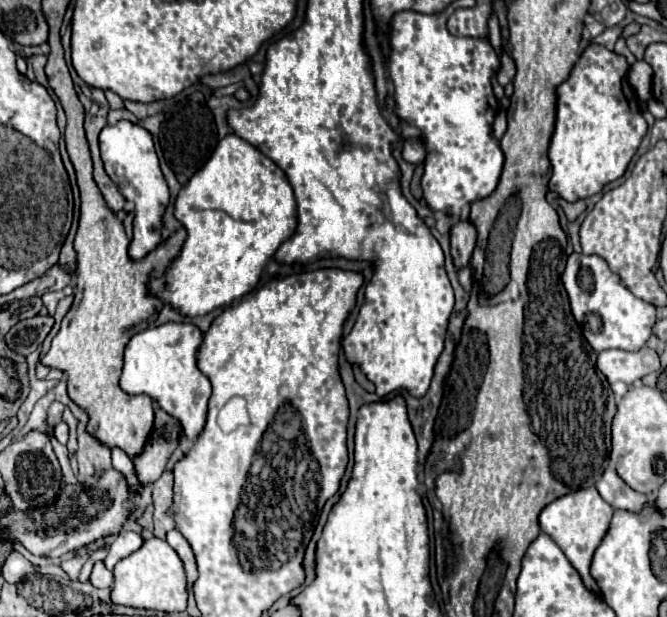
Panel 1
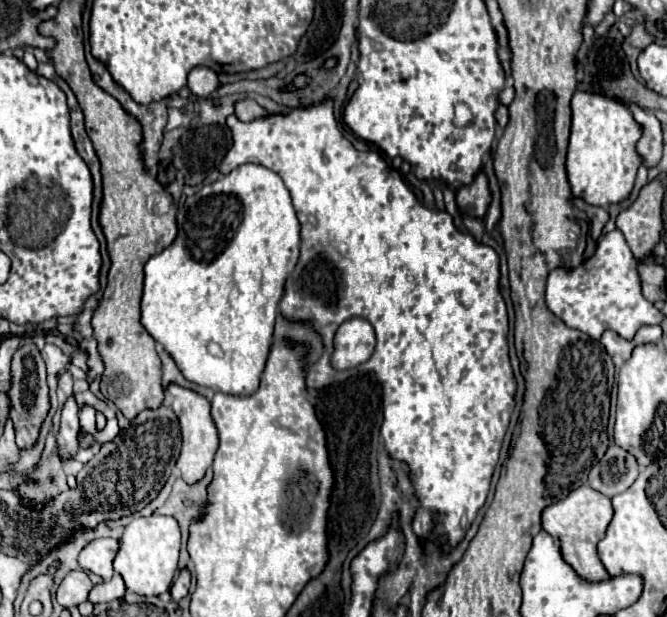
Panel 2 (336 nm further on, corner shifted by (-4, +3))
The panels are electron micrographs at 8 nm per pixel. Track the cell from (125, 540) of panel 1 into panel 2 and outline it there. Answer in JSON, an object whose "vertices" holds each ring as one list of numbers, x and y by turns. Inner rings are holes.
{"vertices":[[99,538,89,542,79,554,79,566,87,572,101,576,103,580,113,578,113,558,117,552,117,538]]}

